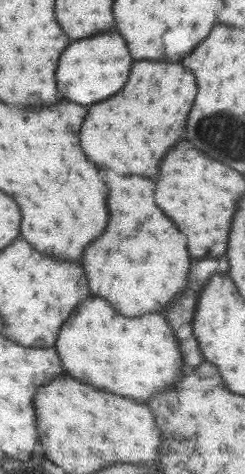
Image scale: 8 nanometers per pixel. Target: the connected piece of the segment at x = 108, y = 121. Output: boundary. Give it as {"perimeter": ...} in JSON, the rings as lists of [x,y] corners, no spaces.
{"perimeter":[[[134,61],[130,83],[126,83],[114,99],[100,101],[90,109],[90,119],[86,119],[86,127],[82,127],[82,147],[86,147],[86,155],[98,165],[122,171],[122,175],[154,177],[164,153],[184,133],[196,89],[194,75],[178,63]]]}

